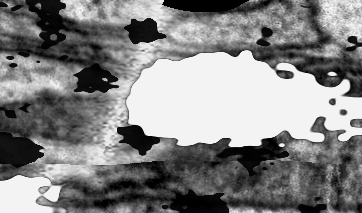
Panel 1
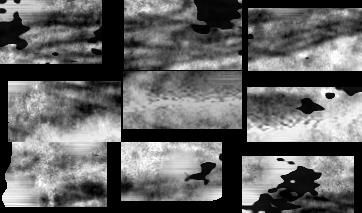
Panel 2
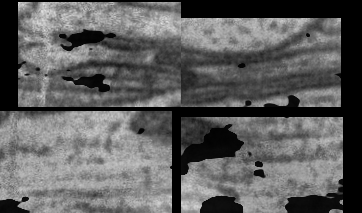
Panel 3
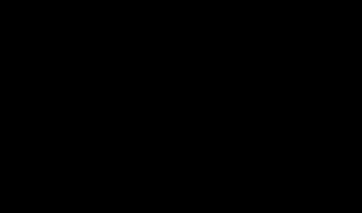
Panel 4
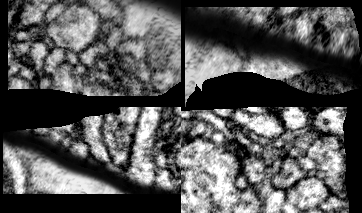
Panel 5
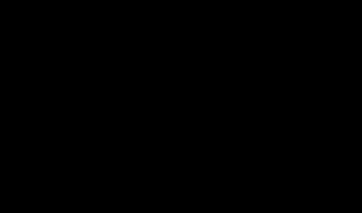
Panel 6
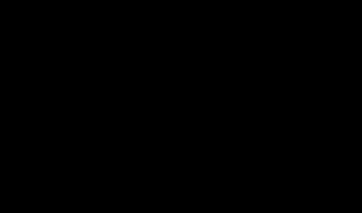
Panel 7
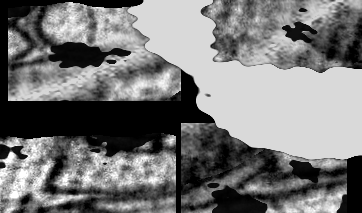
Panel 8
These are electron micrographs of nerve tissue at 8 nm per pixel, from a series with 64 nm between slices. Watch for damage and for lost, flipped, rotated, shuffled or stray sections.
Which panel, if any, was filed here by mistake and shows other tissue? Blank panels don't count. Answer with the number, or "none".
5

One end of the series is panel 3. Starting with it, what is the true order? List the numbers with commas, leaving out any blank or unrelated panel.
3, 2, 1, 8

